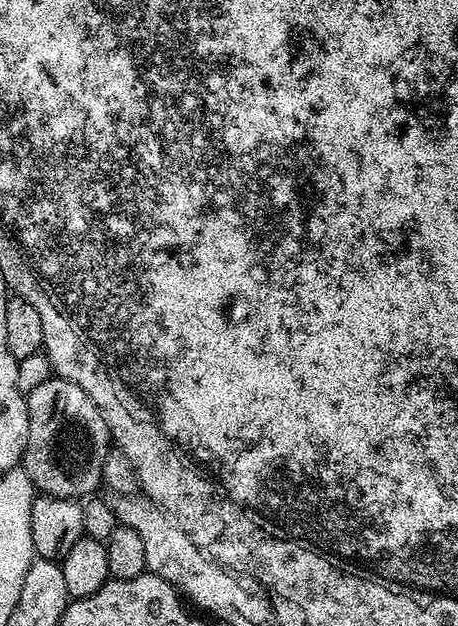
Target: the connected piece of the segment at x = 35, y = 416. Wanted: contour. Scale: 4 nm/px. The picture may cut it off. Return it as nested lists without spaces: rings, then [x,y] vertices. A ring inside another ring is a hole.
[[[52,376],[47,379],[47,383],[42,383],[40,387],[35,387],[35,391],[27,394],[29,403],[29,426],[27,427],[27,447],[23,458],[23,468],[27,471],[27,475],[31,479],[34,490],[38,494],[46,497],[68,497],[70,499],[85,499],[90,495],[98,492],[97,488],[102,488],[103,478],[105,476],[105,460],[111,452],[111,438],[109,436],[109,424],[105,422],[105,416],[99,411],[99,407],[95,407],[95,403],[87,395],[87,391],[83,391],[83,387],[79,387],[75,383],[65,381],[59,376]]]

